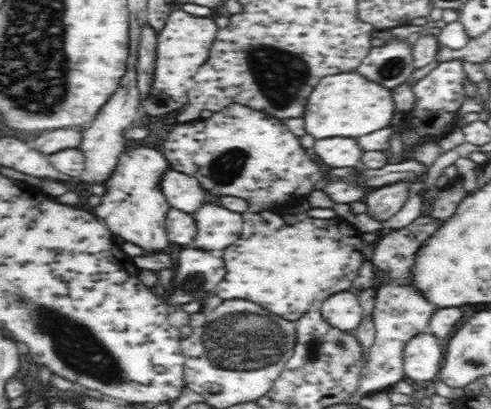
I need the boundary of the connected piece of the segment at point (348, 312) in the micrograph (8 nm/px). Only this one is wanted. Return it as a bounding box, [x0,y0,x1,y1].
[319,292,365,333]

